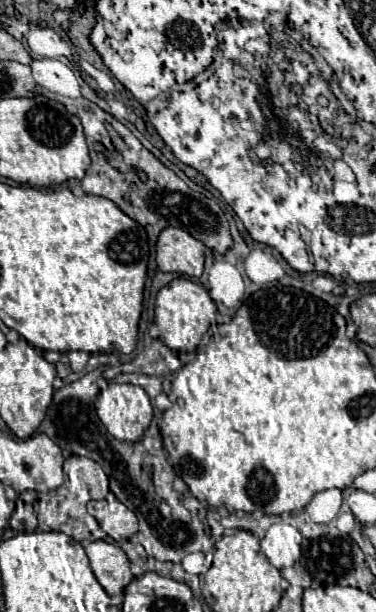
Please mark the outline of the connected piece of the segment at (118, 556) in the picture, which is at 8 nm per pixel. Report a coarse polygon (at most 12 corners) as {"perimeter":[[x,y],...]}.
{"perimeter":[[95,540],[85,548],[95,578],[109,596],[133,580],[117,544]]}

